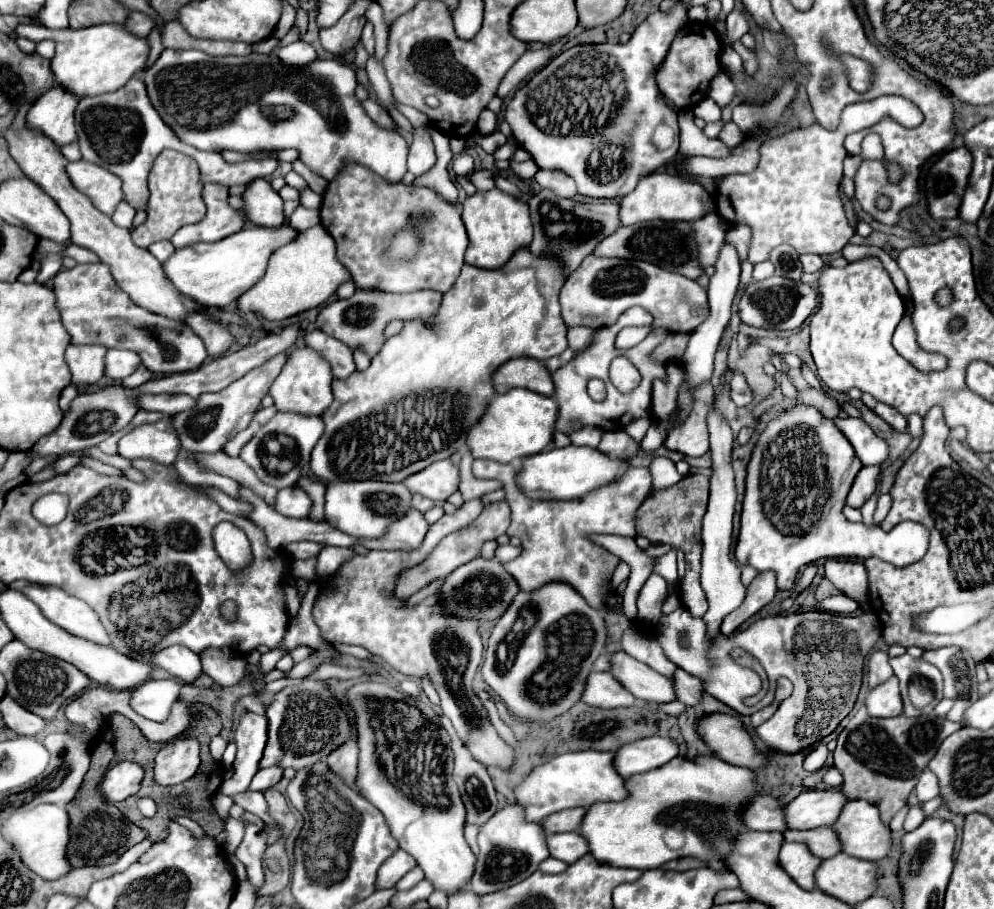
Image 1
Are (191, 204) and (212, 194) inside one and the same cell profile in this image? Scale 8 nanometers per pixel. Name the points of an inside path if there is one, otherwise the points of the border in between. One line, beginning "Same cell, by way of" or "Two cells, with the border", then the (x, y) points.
Two cells, with the border (171, 241), (177, 230), (180, 230), (187, 224), (196, 224), (206, 216), (206, 206), (202, 197), (203, 185)

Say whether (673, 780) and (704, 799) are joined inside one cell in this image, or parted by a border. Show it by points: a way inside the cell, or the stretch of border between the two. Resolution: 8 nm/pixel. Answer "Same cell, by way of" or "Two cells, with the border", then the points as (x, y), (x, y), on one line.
Same cell, by way of (689, 789)

